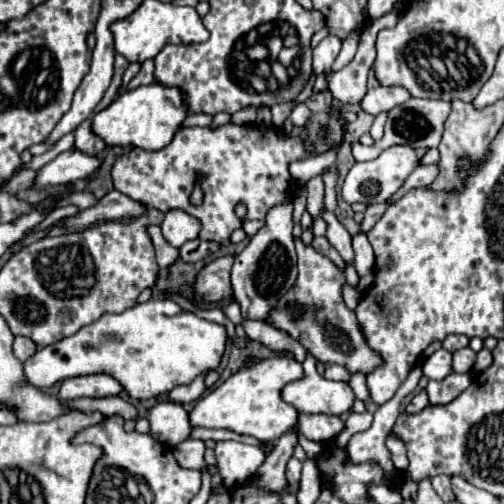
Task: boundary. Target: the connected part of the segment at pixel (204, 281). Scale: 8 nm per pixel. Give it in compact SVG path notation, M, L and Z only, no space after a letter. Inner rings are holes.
M219 257L215 261L211 261L197 277L197 285L195 285L195 295L197 299L207 299L207 301L221 301L231 297L231 281L229 281L229 269L233 265L233 257Z

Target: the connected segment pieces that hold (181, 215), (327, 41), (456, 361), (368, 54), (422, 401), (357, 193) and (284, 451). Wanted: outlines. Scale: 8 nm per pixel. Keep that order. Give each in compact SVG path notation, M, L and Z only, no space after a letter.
M173 209L169 213L165 213L165 219L161 223L163 229L163 237L173 245L173 247L181 247L183 243L197 239L199 231L201 231L201 223L197 217L187 215L185 211Z
M327 35L327 37L313 49L313 71L315 71L317 75L321 75L323 71L327 71L327 69L333 65L337 53L341 51L341 43L343 43L343 41L337 39L335 35Z
M469 347L455 351L453 353L453 371L455 373L469 373L475 365L475 359L477 359L477 353Z
M391 9L379 19L371 19L365 23L363 31L359 38L359 45L355 59L339 69L339 71L329 71L325 73L327 79L327 89L331 95L341 101L341 103L359 103L363 95L367 93L367 73L369 67L375 61L375 47L373 43L377 41L377 31L385 27L395 27L397 19L401 17L403 9Z
M421 391L419 395L415 395L415 397L411 399L411 403L407 405L405 413L409 413L409 415L415 415L417 411L423 411L427 405L429 405L429 401L427 401L427 393L425 393L425 391Z
M393 145L389 149L385 149L379 157L371 159L371 161L365 161L365 163L355 163L347 177L345 177L345 183L343 183L343 199L347 203L355 203L355 201L361 201L361 203L367 203L367 205L373 205L373 203L381 203L381 201L387 201L401 185L403 181L415 171L415 167L419 165L419 159L417 159L417 153L413 147L409 145Z
M297 425L285 435L281 435L275 441L275 449L265 457L265 463L255 471L257 479L261 479L261 483L265 483L269 491L281 493L285 487L285 465L291 459L293 449L297 447L297 435L299 435Z

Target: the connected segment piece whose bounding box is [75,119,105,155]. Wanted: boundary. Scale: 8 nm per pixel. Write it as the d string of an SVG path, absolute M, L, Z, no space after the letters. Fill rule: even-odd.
M85 119L85 123L75 129L75 147L89 155L97 155L105 149L105 143L101 143L101 139L97 139L93 131L89 131L89 119Z

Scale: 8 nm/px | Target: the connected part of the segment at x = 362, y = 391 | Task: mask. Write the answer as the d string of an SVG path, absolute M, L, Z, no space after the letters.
M355 373L355 375L351 375L351 379L349 379L349 387L355 391L357 399L361 399L361 401L371 399L371 395L369 395L369 387L367 387L367 383L365 383L365 375L363 375L363 373Z

